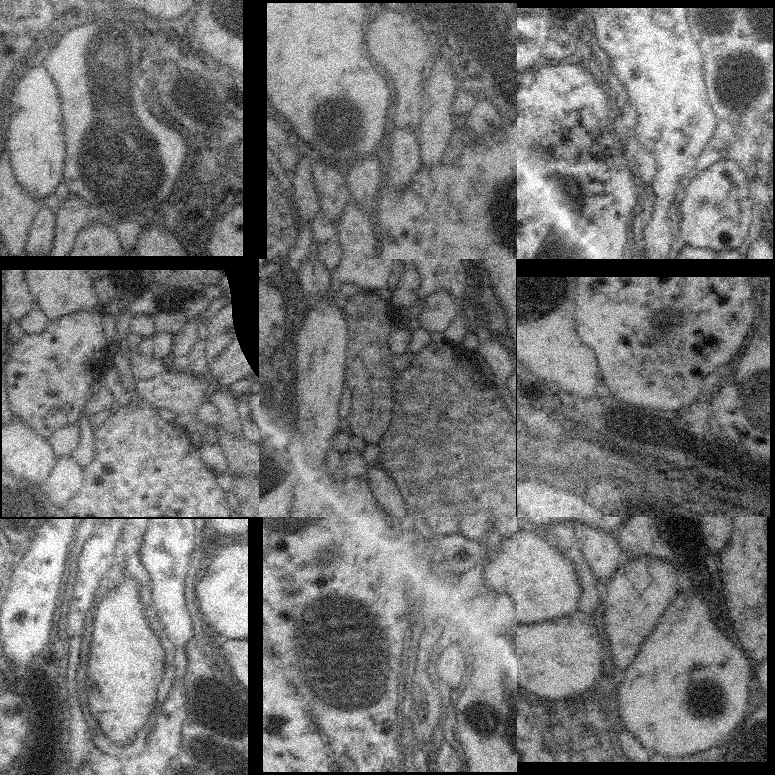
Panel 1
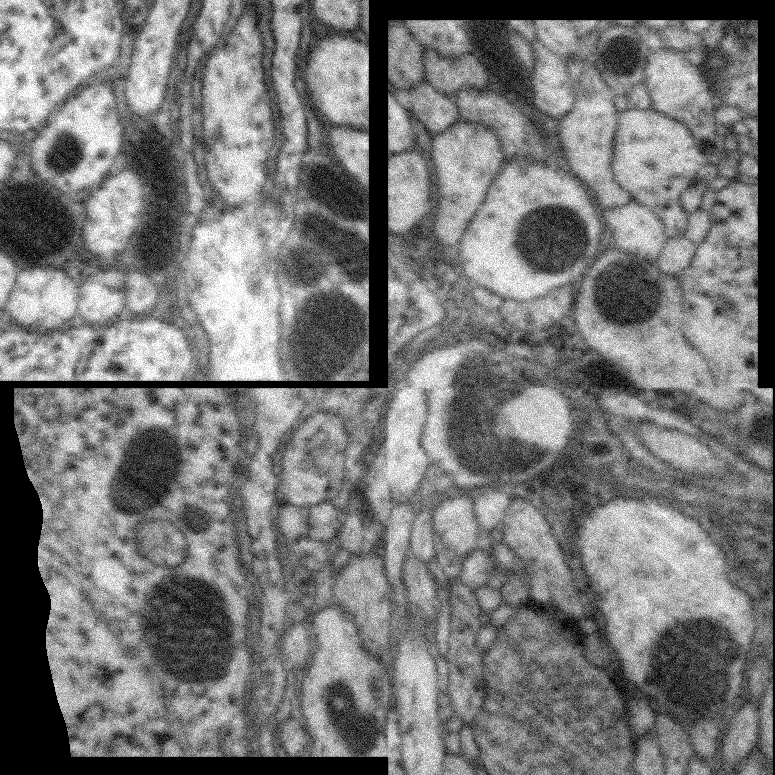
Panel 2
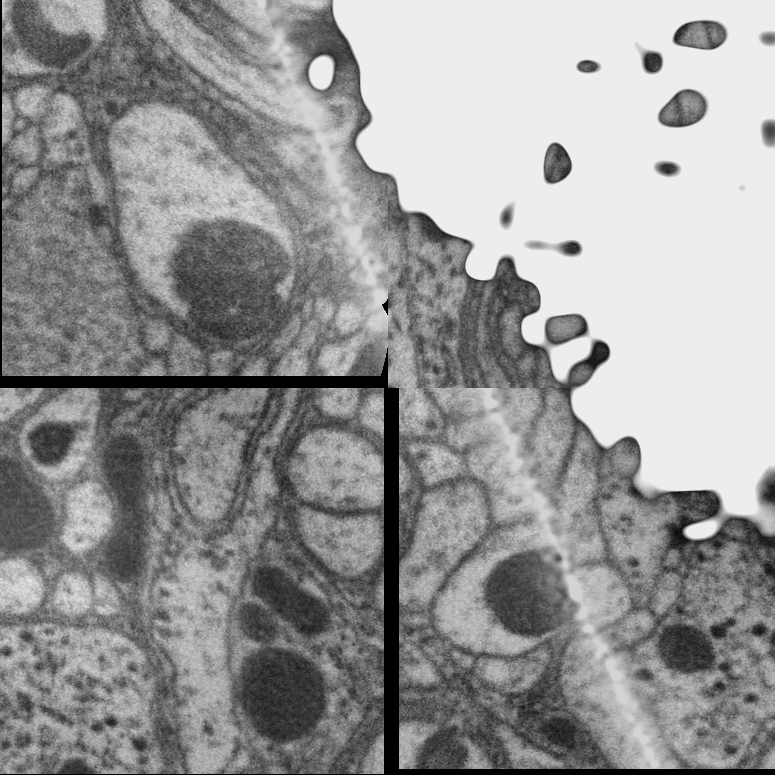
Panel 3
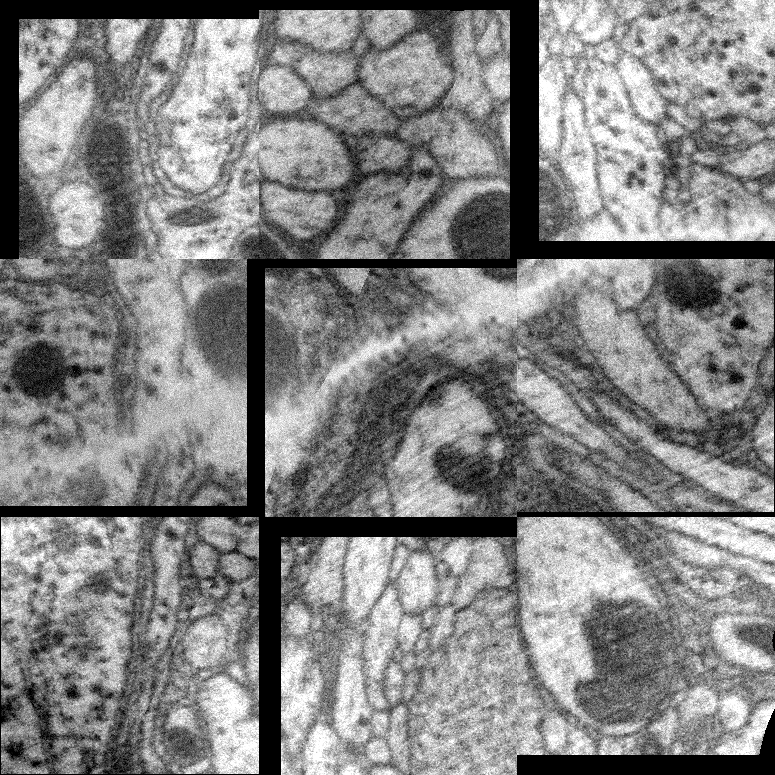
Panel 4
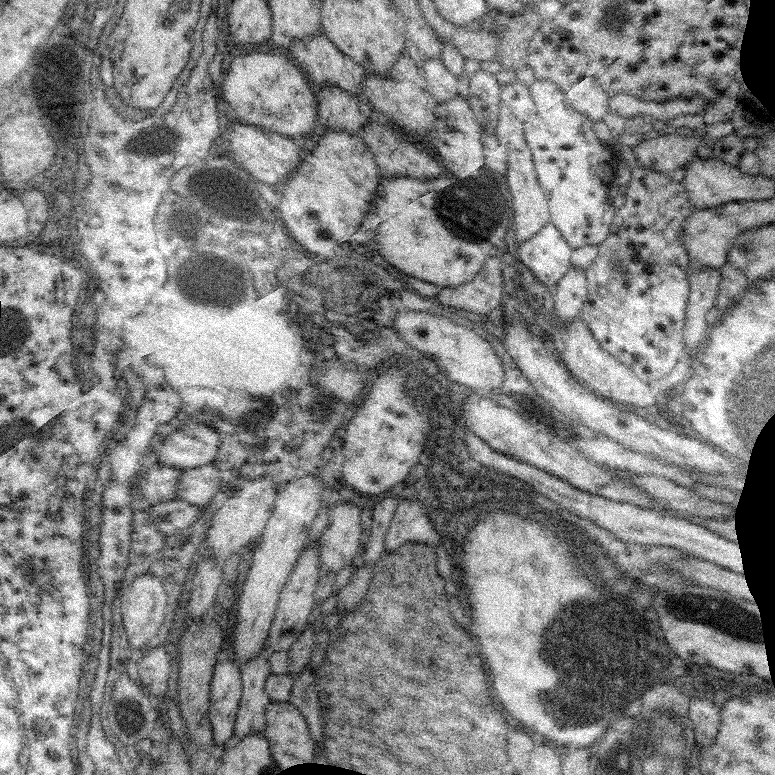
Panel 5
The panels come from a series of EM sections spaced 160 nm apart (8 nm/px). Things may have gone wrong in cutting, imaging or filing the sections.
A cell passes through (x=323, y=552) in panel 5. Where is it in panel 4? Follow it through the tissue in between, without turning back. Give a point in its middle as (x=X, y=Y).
(x=417, y=585)

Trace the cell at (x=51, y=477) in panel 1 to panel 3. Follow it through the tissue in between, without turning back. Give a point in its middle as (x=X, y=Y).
(x=641, y=622)

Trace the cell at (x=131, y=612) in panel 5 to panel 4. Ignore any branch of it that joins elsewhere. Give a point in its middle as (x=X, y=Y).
(x=205, y=643)

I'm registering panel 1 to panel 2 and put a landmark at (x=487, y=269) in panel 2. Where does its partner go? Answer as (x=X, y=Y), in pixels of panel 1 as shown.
(x=636, y=738)

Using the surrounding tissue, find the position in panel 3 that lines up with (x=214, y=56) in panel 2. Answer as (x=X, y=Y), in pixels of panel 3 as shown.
(x=198, y=410)

